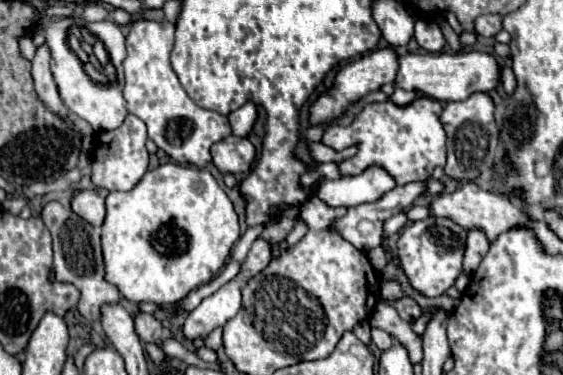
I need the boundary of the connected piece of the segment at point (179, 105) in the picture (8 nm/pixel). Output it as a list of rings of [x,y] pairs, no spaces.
[[[137,20],[133,22],[127,34],[127,58],[123,60],[125,68],[125,88],[123,96],[127,110],[139,116],[147,124],[149,138],[165,150],[179,164],[195,164],[199,168],[211,162],[209,148],[231,134],[227,116],[199,108],[181,88],[177,74],[171,68],[169,54],[173,50],[175,26],[171,22],[151,22]]]

